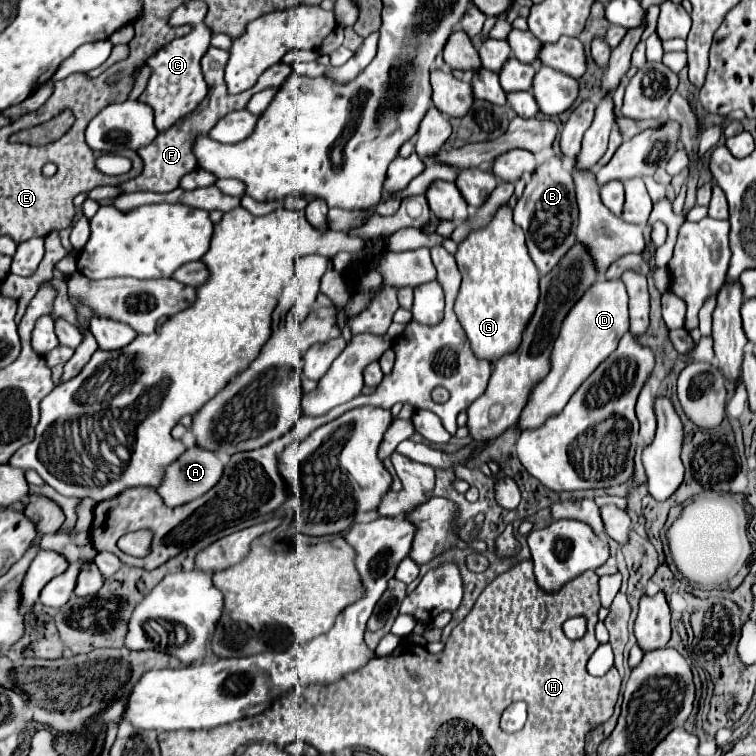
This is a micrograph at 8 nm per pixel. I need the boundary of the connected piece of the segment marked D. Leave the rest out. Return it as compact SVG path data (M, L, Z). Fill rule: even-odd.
M595 281L583 297L569 309L565 315L559 335L553 343L549 357L549 373L531 389L529 399L521 411L517 421L519 431L537 429L549 417L555 417L563 411L571 395L579 389L579 385L603 363L617 347L619 339L629 331L629 309L627 309L627 291L621 281Z

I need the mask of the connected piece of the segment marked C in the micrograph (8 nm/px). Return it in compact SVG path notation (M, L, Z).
M197 23L189 35L165 45L157 55L153 55L147 61L147 65L153 69L153 75L147 83L145 93L139 97L139 101L153 107L155 127L159 133L167 131L179 119L193 113L195 107L205 99L207 83L203 79L199 63L201 63L201 57L205 55L205 51L209 49L209 41L211 41L211 31L203 23Z

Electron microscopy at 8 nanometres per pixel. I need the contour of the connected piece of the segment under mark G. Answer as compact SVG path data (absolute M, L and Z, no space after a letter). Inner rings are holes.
M503 205L487 227L469 233L469 237L463 243L459 243L455 259L463 275L461 291L455 301L455 315L467 333L471 351L475 353L477 359L487 359L491 363L495 363L503 355L515 353L523 341L523 331L529 325L535 307L539 303L539 271L527 253L523 229L513 223L511 209Z

